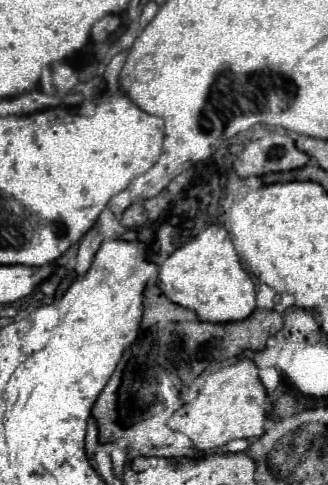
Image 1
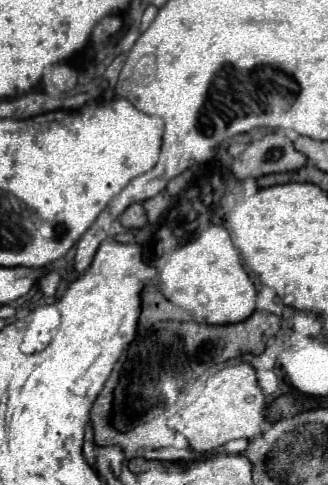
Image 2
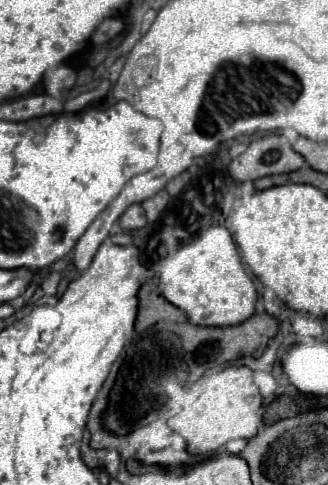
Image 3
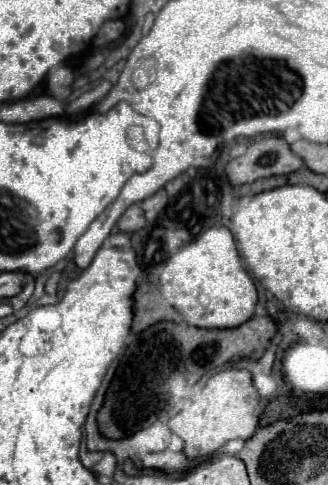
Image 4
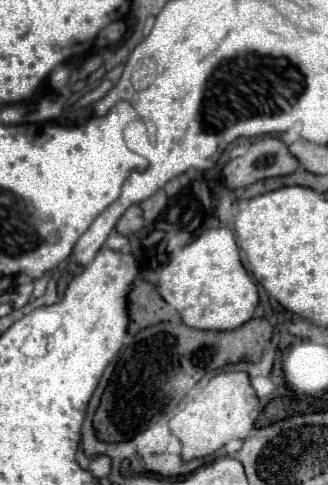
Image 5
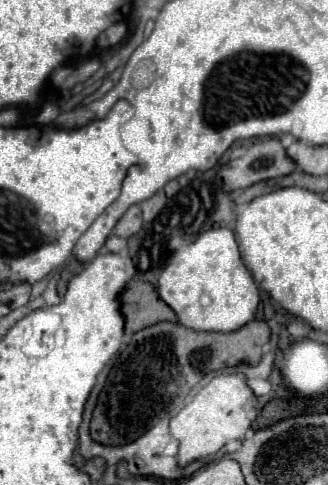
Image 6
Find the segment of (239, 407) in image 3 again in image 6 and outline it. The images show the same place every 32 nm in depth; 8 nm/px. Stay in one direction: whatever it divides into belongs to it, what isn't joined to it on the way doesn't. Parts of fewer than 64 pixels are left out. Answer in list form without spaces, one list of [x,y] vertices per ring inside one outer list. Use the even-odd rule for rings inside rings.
[[[220,374],[212,378],[196,394],[196,398],[170,420],[170,434],[180,444],[176,456],[178,466],[184,468],[194,460],[206,460],[208,456],[216,454],[226,442],[242,440],[252,424],[252,412],[256,410],[256,404],[256,396],[248,388],[242,374]]]

